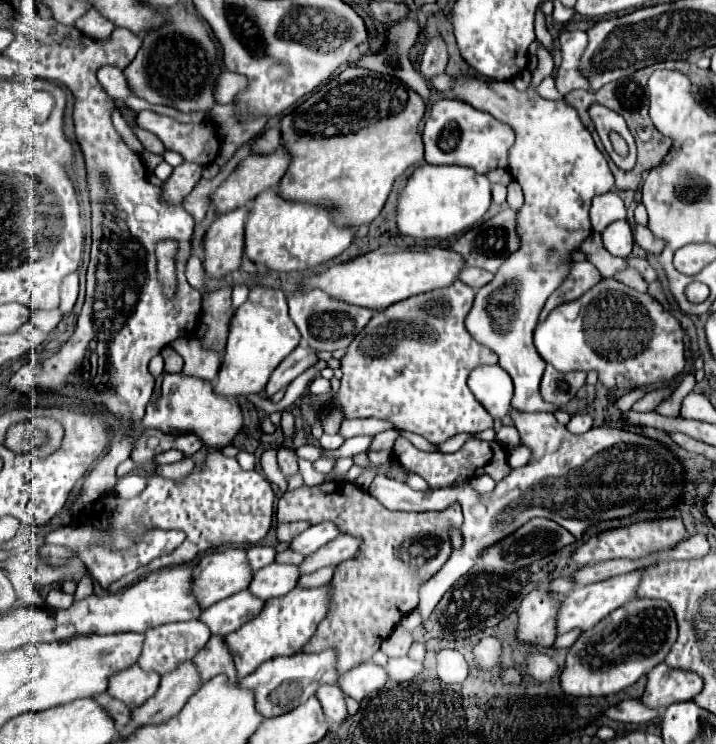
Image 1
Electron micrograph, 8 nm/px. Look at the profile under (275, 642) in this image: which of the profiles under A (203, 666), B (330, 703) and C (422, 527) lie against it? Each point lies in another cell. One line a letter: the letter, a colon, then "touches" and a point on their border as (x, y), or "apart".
A: touches (231, 656)
B: apart
C: touches (323, 617)

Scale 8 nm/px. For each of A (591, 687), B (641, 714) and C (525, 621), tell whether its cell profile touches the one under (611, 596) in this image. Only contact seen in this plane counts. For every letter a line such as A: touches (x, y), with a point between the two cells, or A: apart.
A: touches (608, 614)
B: apart
C: touches (556, 619)

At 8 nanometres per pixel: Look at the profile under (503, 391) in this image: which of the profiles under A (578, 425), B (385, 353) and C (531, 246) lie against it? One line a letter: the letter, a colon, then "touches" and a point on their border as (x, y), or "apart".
A: apart
B: touches (474, 394)
C: touches (511, 380)

